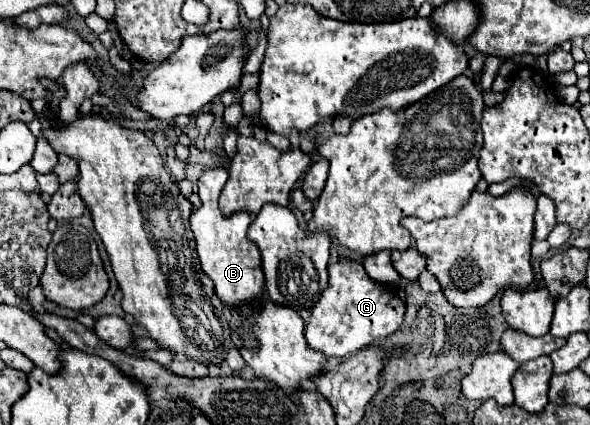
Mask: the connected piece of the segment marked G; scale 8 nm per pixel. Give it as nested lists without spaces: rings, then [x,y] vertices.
[[[341,258],[337,264],[329,264],[329,286],[311,310],[305,338],[313,350],[331,358],[345,358],[399,330],[403,316],[405,302],[393,290],[373,282],[359,262]]]

